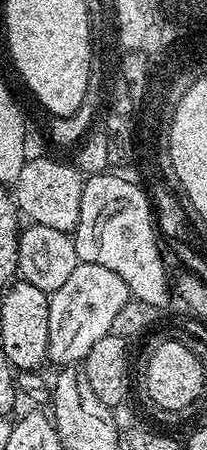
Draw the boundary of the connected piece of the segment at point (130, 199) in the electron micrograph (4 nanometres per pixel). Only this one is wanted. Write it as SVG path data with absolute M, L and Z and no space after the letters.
M96 173L85 179L83 197L79 201L79 221L71 233L77 258L80 262L103 265L103 269L119 273L134 300L164 308L169 295L171 299L171 275L169 279L165 272L153 205L144 186L136 187L121 173L109 174L113 175Z

